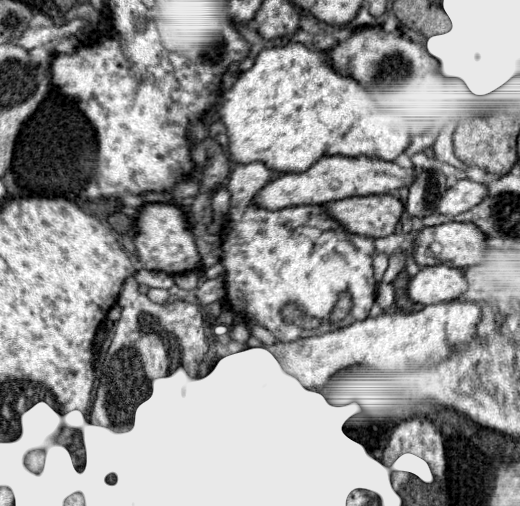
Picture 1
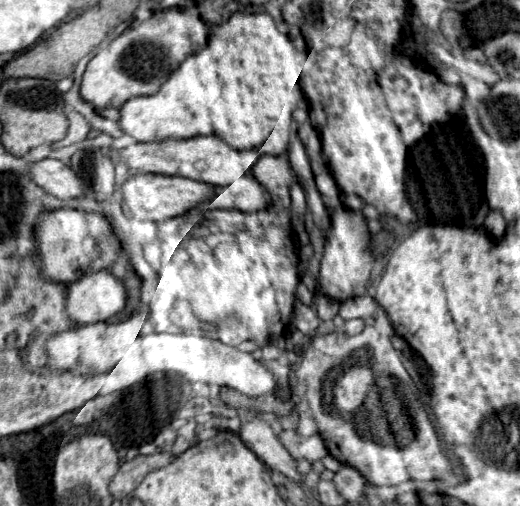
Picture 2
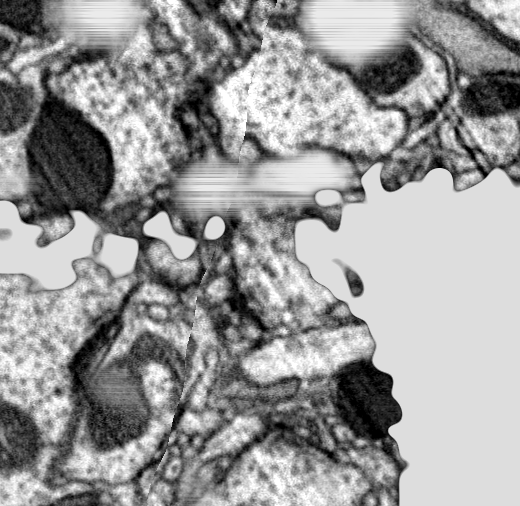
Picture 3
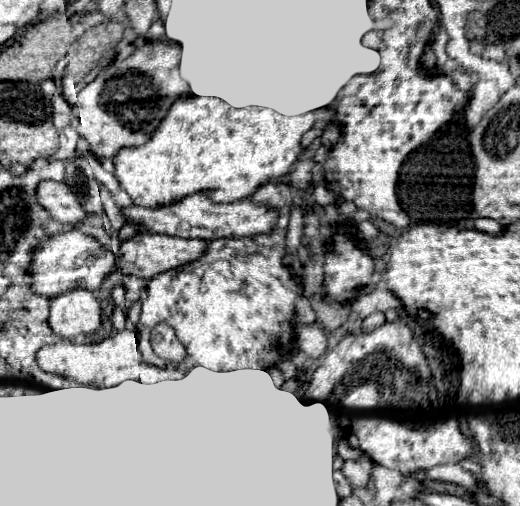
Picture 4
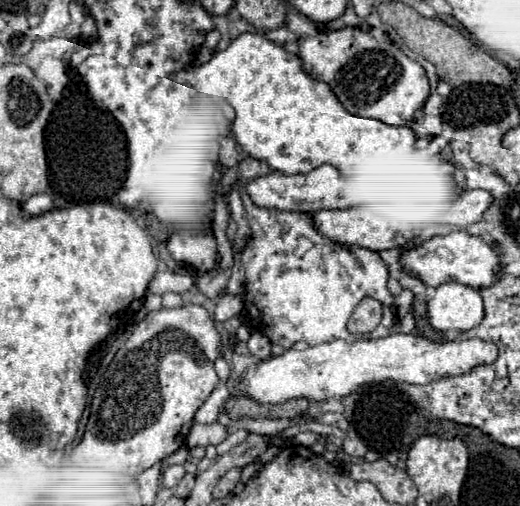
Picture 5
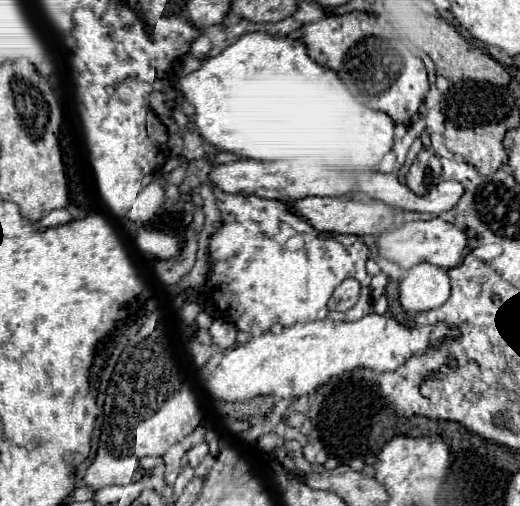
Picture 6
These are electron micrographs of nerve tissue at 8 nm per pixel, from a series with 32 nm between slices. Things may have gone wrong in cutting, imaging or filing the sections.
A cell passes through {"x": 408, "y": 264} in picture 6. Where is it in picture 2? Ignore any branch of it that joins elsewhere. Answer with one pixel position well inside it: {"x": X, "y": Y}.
{"x": 66, "y": 243}

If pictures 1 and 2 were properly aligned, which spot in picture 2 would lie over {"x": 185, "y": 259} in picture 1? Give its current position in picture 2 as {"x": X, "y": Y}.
{"x": 329, "y": 281}

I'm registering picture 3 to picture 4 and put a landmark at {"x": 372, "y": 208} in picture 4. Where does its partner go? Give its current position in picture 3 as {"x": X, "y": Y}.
{"x": 137, "y": 193}

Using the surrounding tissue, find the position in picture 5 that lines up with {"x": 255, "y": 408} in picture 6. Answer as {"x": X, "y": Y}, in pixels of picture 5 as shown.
{"x": 288, "y": 410}

